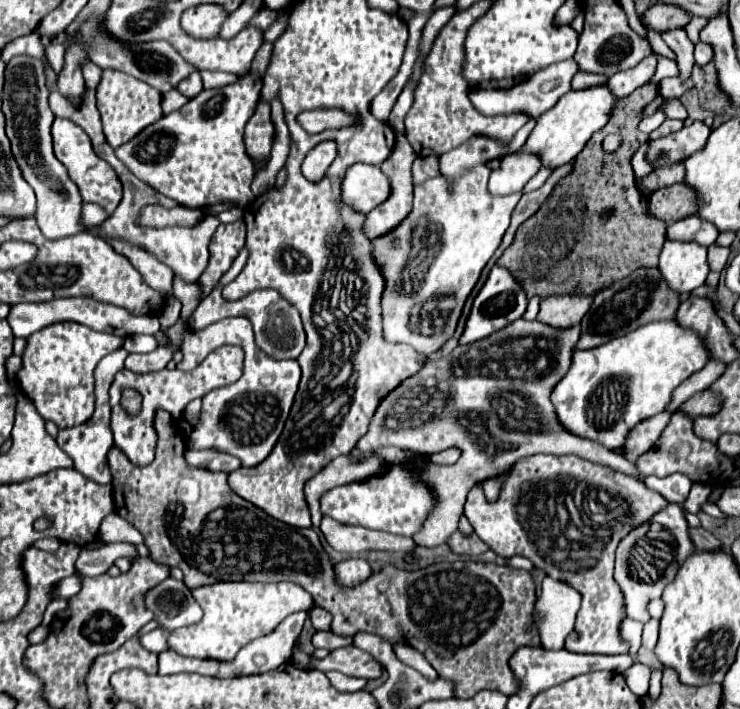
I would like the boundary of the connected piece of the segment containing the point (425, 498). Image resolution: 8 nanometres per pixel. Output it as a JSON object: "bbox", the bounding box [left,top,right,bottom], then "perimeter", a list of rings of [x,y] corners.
{"bbox":[321,455,437,537],"perimeter":[[[419,455],[399,465],[389,465],[381,475],[371,475],[365,481],[347,483],[343,487],[333,487],[321,497],[321,513],[345,525],[361,525],[375,531],[387,531],[395,535],[413,537],[421,531],[427,513],[435,509],[437,495],[421,479],[423,469],[429,465],[429,457]]]}

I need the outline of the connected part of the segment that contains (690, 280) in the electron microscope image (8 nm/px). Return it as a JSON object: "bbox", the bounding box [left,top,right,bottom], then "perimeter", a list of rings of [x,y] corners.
{"bbox":[659,241,709,293],"perimeter":[[[665,241],[659,255],[659,273],[671,291],[691,293],[705,283],[709,273],[707,249],[697,243]]]}

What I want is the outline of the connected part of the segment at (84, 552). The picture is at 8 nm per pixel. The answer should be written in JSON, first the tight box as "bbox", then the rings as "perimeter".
{"bbox":[75,543,137,577],"perimeter":[[[107,543],[99,549],[81,549],[75,569],[81,571],[83,575],[97,577],[97,575],[107,573],[107,569],[119,557],[131,559],[131,557],[137,557],[137,551],[131,543]]]}

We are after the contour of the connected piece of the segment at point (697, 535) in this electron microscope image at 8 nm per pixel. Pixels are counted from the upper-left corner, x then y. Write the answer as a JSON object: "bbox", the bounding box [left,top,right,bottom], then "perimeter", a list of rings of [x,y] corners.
{"bbox":[689,527,723,551],"perimeter":[[[689,527],[689,537],[695,545],[697,551],[711,551],[711,549],[719,549],[723,547],[719,539],[715,539],[707,529],[703,527]]]}

